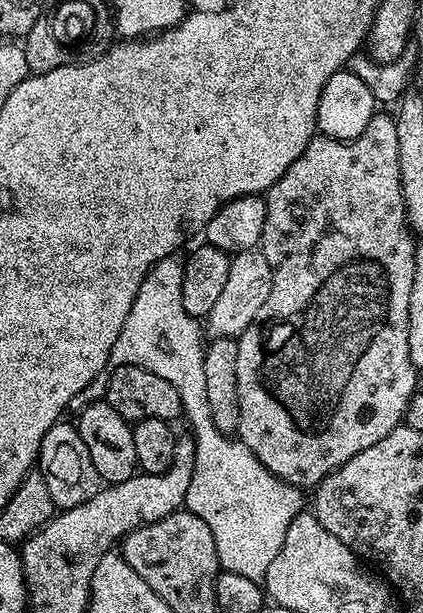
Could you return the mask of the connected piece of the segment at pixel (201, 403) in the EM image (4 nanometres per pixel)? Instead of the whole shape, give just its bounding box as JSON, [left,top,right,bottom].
[110,255,304,583]

